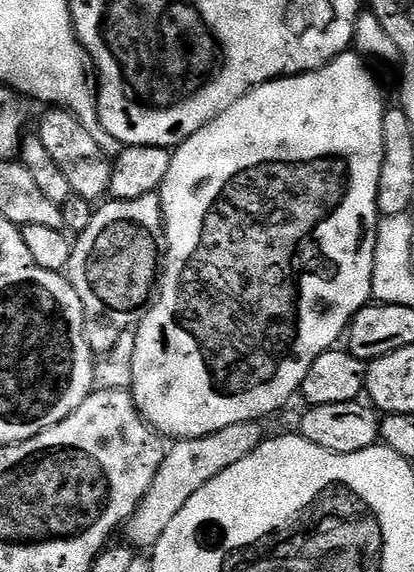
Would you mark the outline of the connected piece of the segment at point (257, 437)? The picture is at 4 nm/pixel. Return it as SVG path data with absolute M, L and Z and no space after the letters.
M243 421L239 425L227 425L227 429L219 429L219 433L211 433L207 437L198 439L186 439L172 444L165 452L165 460L151 485L151 489L143 497L143 501L137 506L137 511L123 528L123 535L126 535L128 542L134 548L152 549L163 537L163 529L171 525L172 519L179 514L179 509L207 485L223 469L231 469L235 461L243 461L247 453L251 453L267 437L266 424L258 421Z

